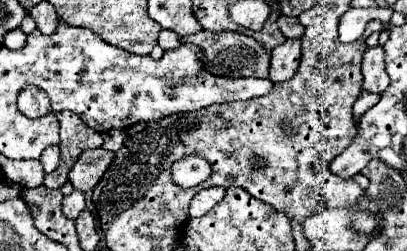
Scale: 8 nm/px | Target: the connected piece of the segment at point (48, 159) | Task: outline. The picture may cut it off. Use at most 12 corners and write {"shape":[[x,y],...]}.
{"shape":[[58,146],[46,148],[40,162],[46,174],[60,162]]}

